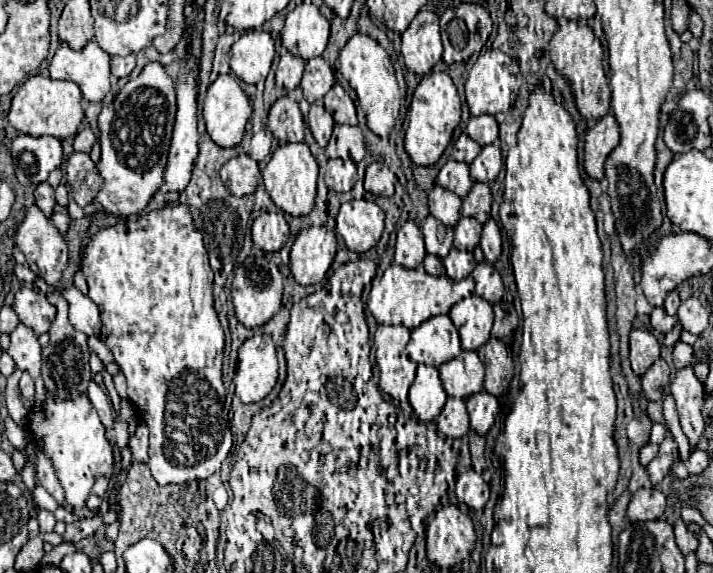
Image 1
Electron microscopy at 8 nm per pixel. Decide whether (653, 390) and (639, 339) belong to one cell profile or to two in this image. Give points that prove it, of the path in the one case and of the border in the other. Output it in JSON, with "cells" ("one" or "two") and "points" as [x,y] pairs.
{"cells":"two","points":[[641,377],[648,371],[648,368],[652,367],[652,364],[656,363],[656,360],[659,360],[661,358]]}

